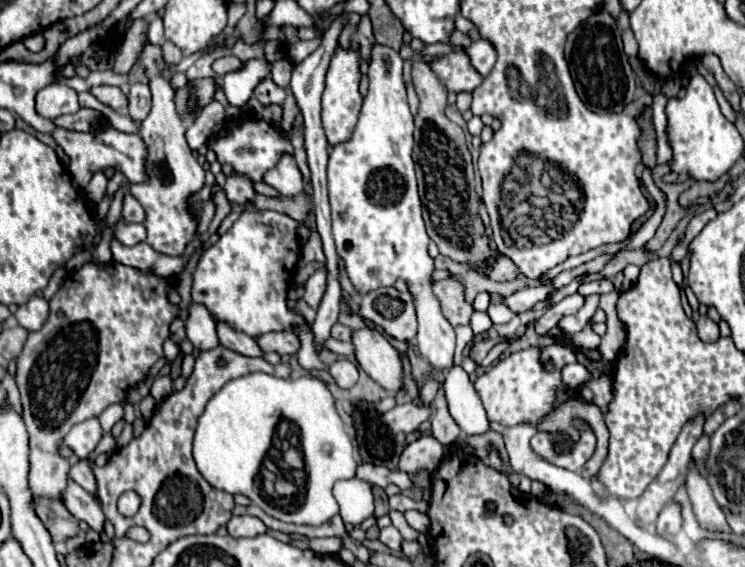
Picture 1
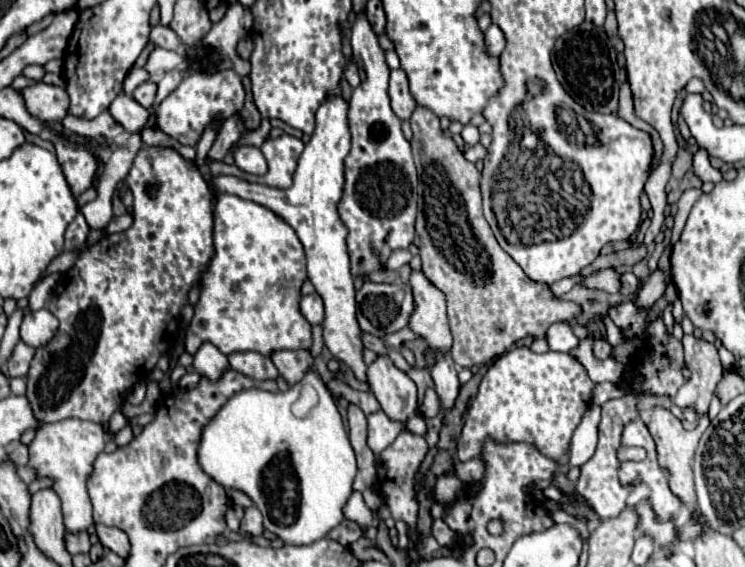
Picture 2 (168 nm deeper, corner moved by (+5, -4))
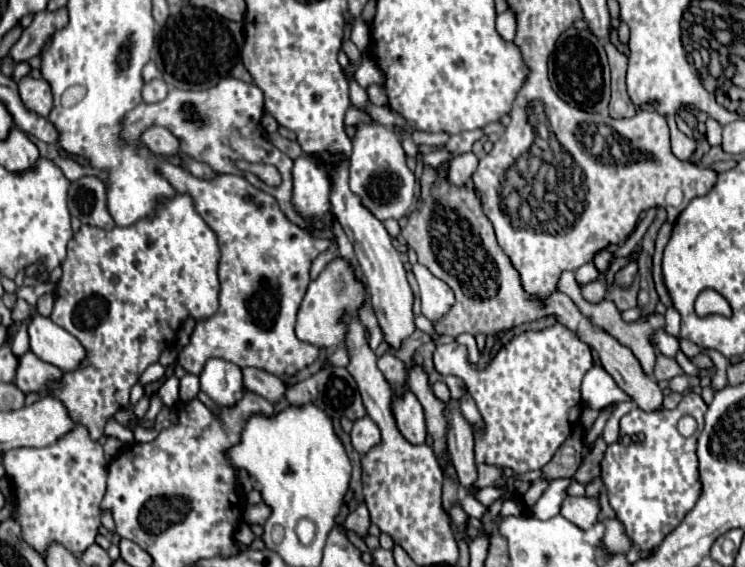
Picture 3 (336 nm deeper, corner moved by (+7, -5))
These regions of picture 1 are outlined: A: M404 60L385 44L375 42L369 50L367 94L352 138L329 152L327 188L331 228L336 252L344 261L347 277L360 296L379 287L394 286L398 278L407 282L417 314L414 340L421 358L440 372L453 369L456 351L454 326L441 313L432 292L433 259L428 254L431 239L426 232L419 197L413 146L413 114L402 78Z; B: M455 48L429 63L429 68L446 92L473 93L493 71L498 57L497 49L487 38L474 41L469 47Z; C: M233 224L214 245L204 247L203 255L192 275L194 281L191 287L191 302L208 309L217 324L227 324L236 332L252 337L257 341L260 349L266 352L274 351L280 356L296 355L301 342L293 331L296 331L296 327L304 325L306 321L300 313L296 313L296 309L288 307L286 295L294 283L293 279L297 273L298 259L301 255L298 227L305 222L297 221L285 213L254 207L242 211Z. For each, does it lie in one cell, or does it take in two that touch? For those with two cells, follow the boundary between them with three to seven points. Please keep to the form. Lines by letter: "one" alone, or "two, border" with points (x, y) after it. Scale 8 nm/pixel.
A: one
B: two, border (463, 48), (471, 64), (485, 77)
C: two, border (292, 332), (266, 332), (254, 339)

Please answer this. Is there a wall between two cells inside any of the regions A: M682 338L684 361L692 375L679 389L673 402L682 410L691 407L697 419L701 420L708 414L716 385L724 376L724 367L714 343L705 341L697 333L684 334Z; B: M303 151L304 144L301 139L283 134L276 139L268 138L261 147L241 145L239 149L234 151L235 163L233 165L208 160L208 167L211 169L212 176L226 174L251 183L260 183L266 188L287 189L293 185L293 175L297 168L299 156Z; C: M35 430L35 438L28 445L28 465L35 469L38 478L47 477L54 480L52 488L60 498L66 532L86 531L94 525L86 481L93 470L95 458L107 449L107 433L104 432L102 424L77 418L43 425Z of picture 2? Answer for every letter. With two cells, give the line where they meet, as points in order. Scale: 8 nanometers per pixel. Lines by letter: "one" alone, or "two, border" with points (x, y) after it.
A: one
B: two, border (260, 147), (267, 163), (267, 169), (263, 174), (250, 174), (233, 164)
C: one

